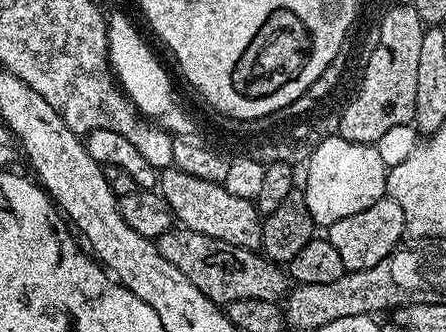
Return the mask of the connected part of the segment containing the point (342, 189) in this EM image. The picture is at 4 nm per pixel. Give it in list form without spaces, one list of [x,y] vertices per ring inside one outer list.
[[[335,135],[314,148],[306,167],[304,192],[315,226],[328,227],[348,215],[356,215],[356,211],[364,211],[364,207],[372,207],[372,203],[387,196],[388,167],[374,145],[352,143]]]

